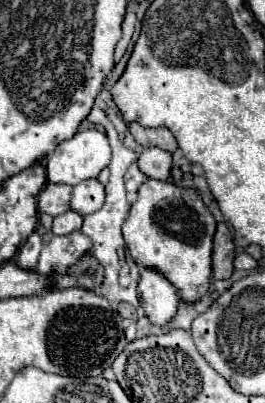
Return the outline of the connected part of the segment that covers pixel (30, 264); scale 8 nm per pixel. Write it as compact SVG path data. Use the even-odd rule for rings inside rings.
M34 231L34 233L28 237L28 241L24 243L24 247L20 249L18 265L20 265L22 269L34 269L36 263L38 263L40 249L42 249L42 239L40 239L38 231Z

